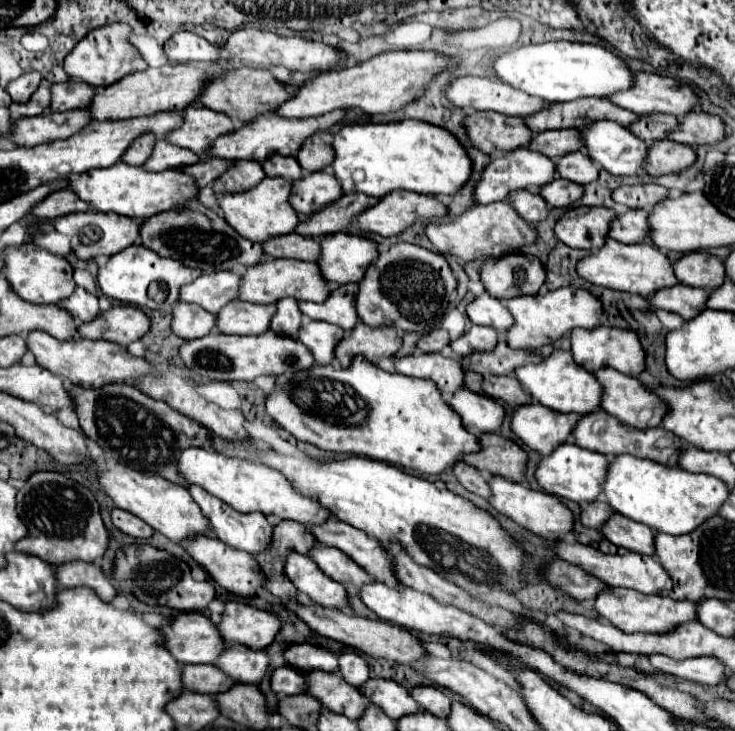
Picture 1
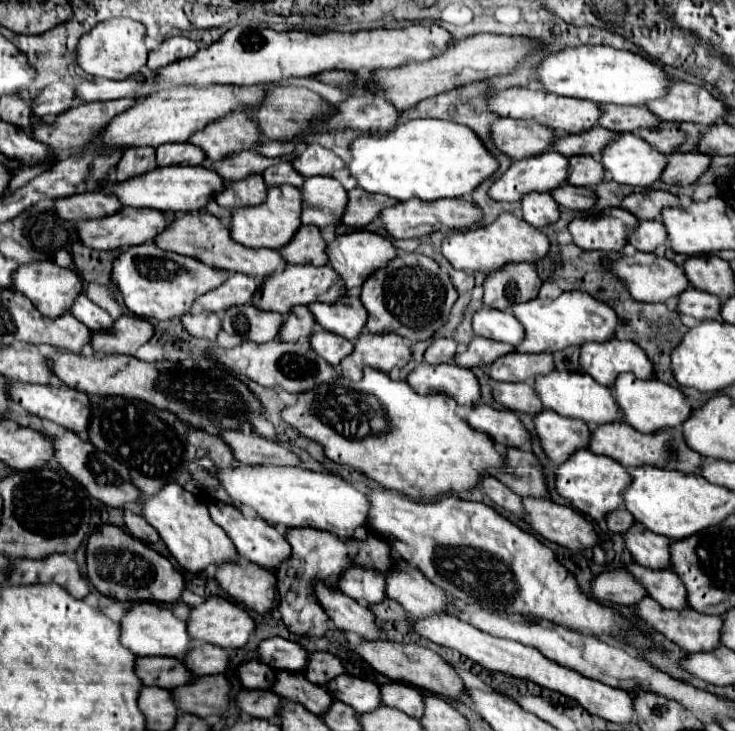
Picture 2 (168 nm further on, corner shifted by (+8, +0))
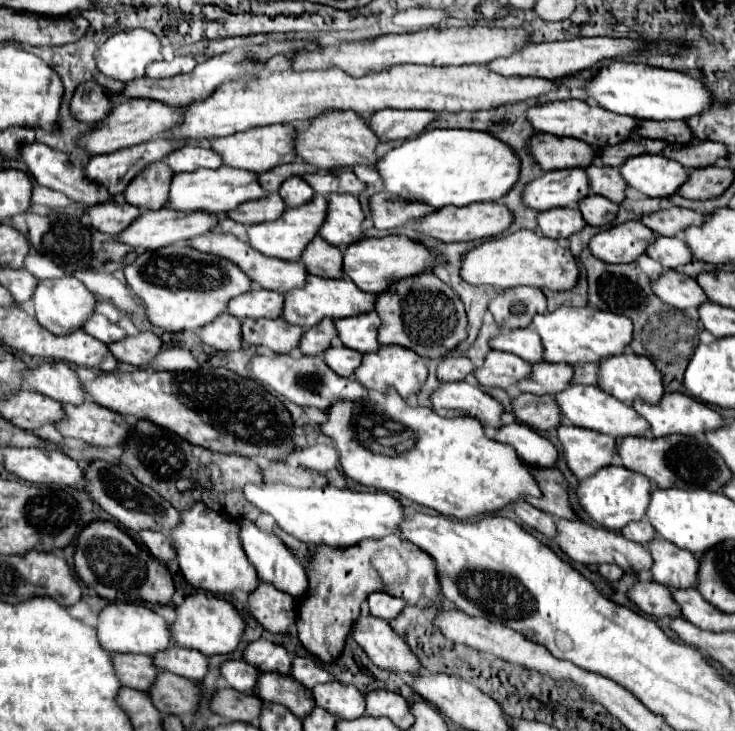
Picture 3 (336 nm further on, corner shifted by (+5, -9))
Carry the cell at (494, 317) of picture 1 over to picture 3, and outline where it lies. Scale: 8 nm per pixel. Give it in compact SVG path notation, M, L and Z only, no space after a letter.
M520 328L520 330L502 332L500 336L496 336L496 338L490 340L490 346L496 348L496 350L512 352L512 354L524 358L530 364L532 362L542 362L540 354L544 350L540 346L540 336L532 328Z

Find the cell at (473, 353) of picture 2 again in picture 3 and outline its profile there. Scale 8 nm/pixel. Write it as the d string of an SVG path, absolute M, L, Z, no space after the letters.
M490 350L490 354L486 356L484 368L478 368L474 372L476 380L490 388L510 388L516 386L516 382L520 382L520 378L528 378L528 370L532 366L528 362L524 362L522 358L510 354L510 352L502 352L502 350Z

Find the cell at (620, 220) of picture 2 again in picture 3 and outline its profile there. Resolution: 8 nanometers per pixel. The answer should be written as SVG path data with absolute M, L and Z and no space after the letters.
M626 222L596 234L590 242L590 250L602 262L628 264L636 262L638 256L646 252L652 238L658 238L656 232L646 228L642 222Z

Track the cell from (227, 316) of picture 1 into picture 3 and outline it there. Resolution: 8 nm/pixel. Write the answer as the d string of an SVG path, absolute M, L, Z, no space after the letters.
M284 318L268 320L242 320L242 338L250 346L268 346L274 352L288 354L298 348L304 330L284 322Z

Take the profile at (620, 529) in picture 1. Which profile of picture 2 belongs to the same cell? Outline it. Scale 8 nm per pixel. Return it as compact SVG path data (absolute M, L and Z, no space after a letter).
M633 523L623 533L623 541L639 565L645 565L651 569L669 567L669 539L667 537L651 533L643 525Z

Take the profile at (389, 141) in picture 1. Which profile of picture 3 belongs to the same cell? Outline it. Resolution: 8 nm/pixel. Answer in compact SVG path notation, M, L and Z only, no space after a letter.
M426 130L420 136L406 140L402 146L390 150L380 162L378 172L384 180L388 192L402 196L404 200L426 202L436 208L444 206L468 206L472 202L492 202L502 200L520 178L520 158L512 150L512 146L504 146L492 134L484 134L478 130Z

